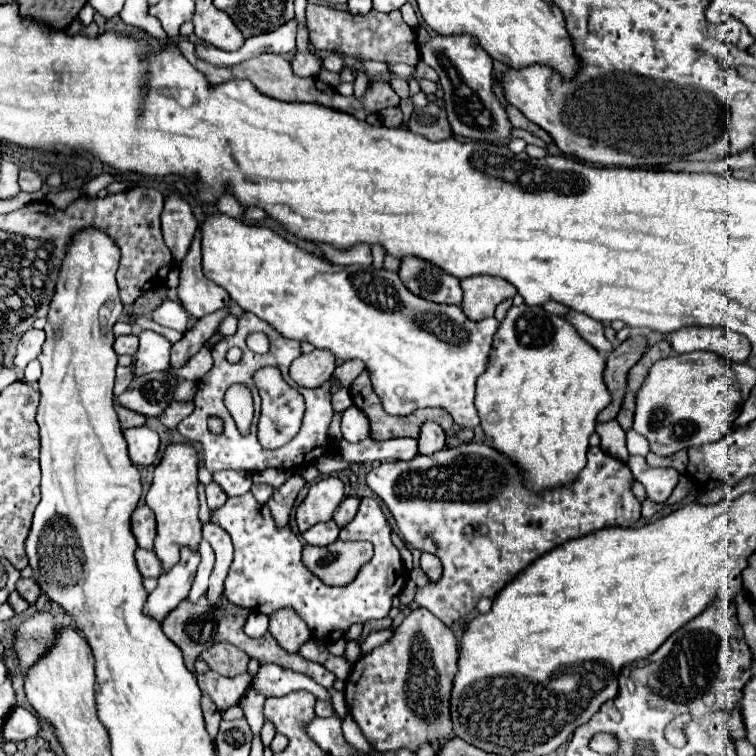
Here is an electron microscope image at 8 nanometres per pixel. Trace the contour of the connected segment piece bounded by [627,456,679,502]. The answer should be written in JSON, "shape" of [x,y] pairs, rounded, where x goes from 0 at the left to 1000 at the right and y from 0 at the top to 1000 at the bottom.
{"shape":[[[835,603],[829,616],[835,619],[840,635],[853,643],[856,659],[864,664],[880,664],[898,638],[898,627],[890,619],[864,619],[848,603]]]}

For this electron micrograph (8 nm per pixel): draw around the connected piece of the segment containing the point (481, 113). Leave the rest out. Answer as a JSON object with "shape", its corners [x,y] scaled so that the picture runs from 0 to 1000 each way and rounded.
{"shape":[[[567,45],[567,53],[557,58],[557,79],[581,98],[581,111],[586,114],[589,122],[591,159],[602,180],[644,188],[657,188],[673,180],[676,175],[673,156],[668,151],[668,143],[660,138],[660,132],[649,119],[652,79],[623,45],[604,48]]]}

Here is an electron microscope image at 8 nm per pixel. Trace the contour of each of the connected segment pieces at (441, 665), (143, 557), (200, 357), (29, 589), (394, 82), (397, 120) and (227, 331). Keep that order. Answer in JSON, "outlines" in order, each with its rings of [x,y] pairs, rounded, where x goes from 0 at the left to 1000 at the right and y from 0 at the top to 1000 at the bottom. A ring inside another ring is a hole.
{"outlines":[[[[562,804],[546,807],[536,820],[522,831],[520,841],[496,857],[488,865],[480,865],[470,878],[467,889],[456,899],[456,929],[462,944],[478,963],[485,981],[499,995],[525,992],[525,989],[544,989],[552,992],[557,981],[581,981],[597,976],[597,958],[594,958],[594,910],[599,894],[604,892],[604,844],[599,841],[597,831],[591,831],[578,815],[573,815]],[[541,889],[544,889],[544,931],[541,931]]],[[[184,725],[179,730],[179,738],[181,738],[181,749],[184,749],[184,757],[189,762],[210,762],[213,759],[213,741],[208,738],[205,730],[197,730],[197,728],[189,728]]],[[[266,460],[263,468],[258,468],[242,487],[237,489],[226,489],[226,495],[234,495],[245,503],[255,503],[263,505],[266,497],[271,497],[282,484],[282,474],[279,474],[279,463],[276,460]]],[[[25,765],[22,767],[22,783],[25,783],[25,788],[30,794],[36,794],[38,799],[44,799],[49,794],[49,788],[52,788],[54,780],[52,780],[52,775],[49,775],[49,770],[44,765],[36,765],[36,767]]],[[[521,102],[515,107],[519,118],[526,124],[530,131],[542,127],[542,118],[540,107],[530,104],[528,102]]],[[[515,142],[503,148],[503,156],[511,168],[524,169],[532,164],[533,149],[528,142]]],[[[300,417],[295,426],[288,433],[288,439],[292,440],[295,444],[304,444],[311,442],[313,438],[313,429],[315,423],[313,419],[307,417]]]]}

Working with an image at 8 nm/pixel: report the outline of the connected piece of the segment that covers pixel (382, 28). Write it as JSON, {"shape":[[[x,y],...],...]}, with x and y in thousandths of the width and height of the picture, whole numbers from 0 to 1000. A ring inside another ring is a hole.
{"shape":[[[409,5],[406,8],[406,37],[409,37],[409,56],[417,66],[446,69],[454,74],[464,74],[472,82],[483,79],[501,79],[509,85],[541,85],[549,87],[554,82],[554,61],[552,45],[544,34],[538,34],[530,24],[530,16],[504,19],[491,13],[480,21],[467,21],[464,16],[451,16],[438,8]]]}

